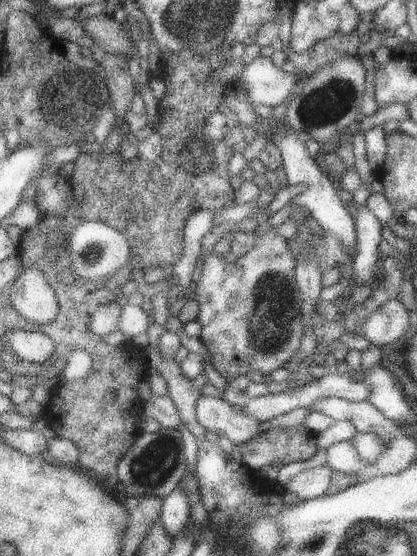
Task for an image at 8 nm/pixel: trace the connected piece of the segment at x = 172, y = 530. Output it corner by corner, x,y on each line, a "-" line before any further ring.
176,488
163,499
158,523
165,528
163,532
174,539
183,534
183,529
190,520
190,512
189,496
181,488

